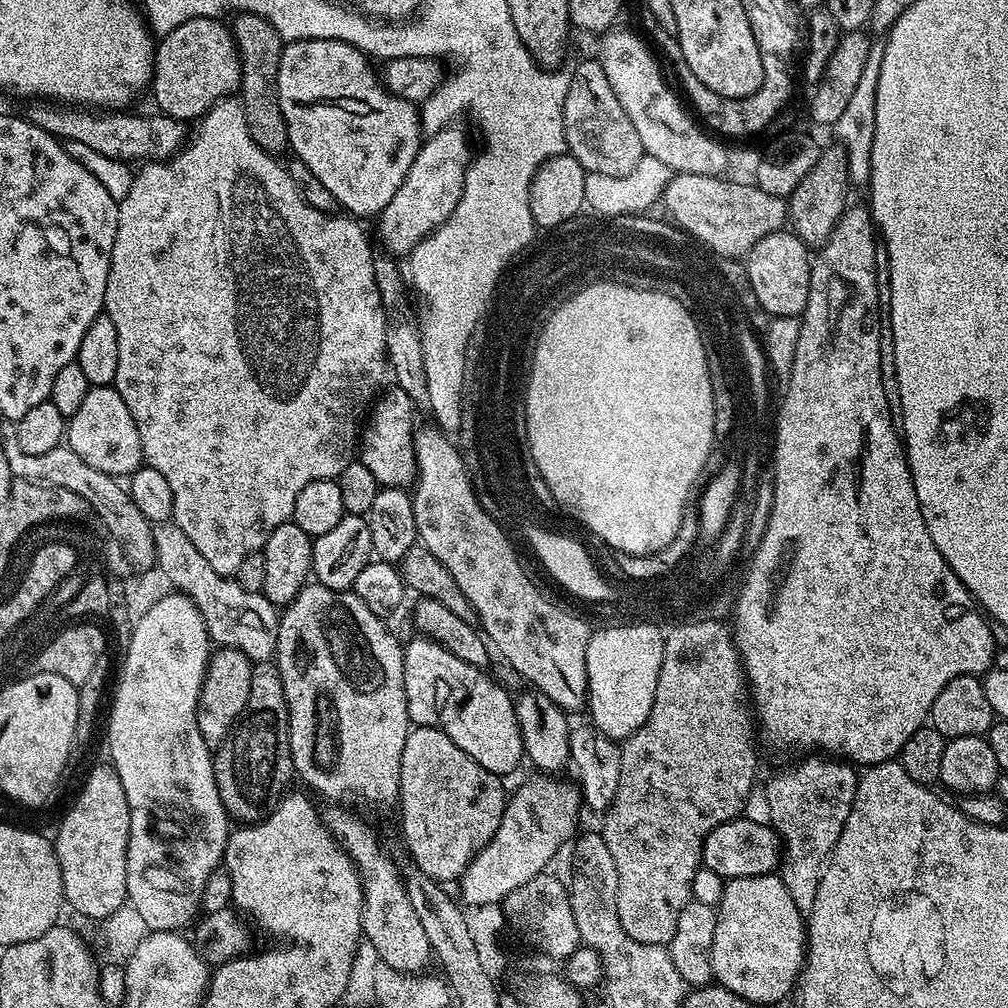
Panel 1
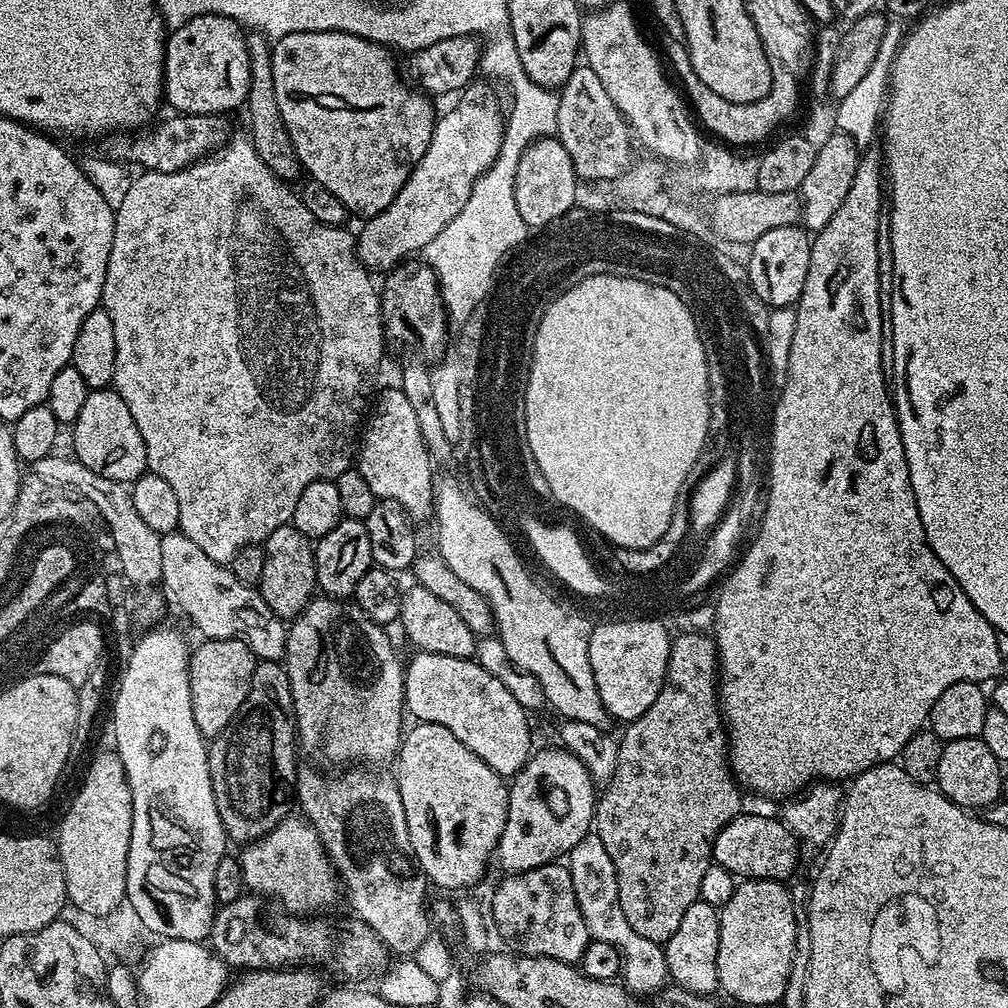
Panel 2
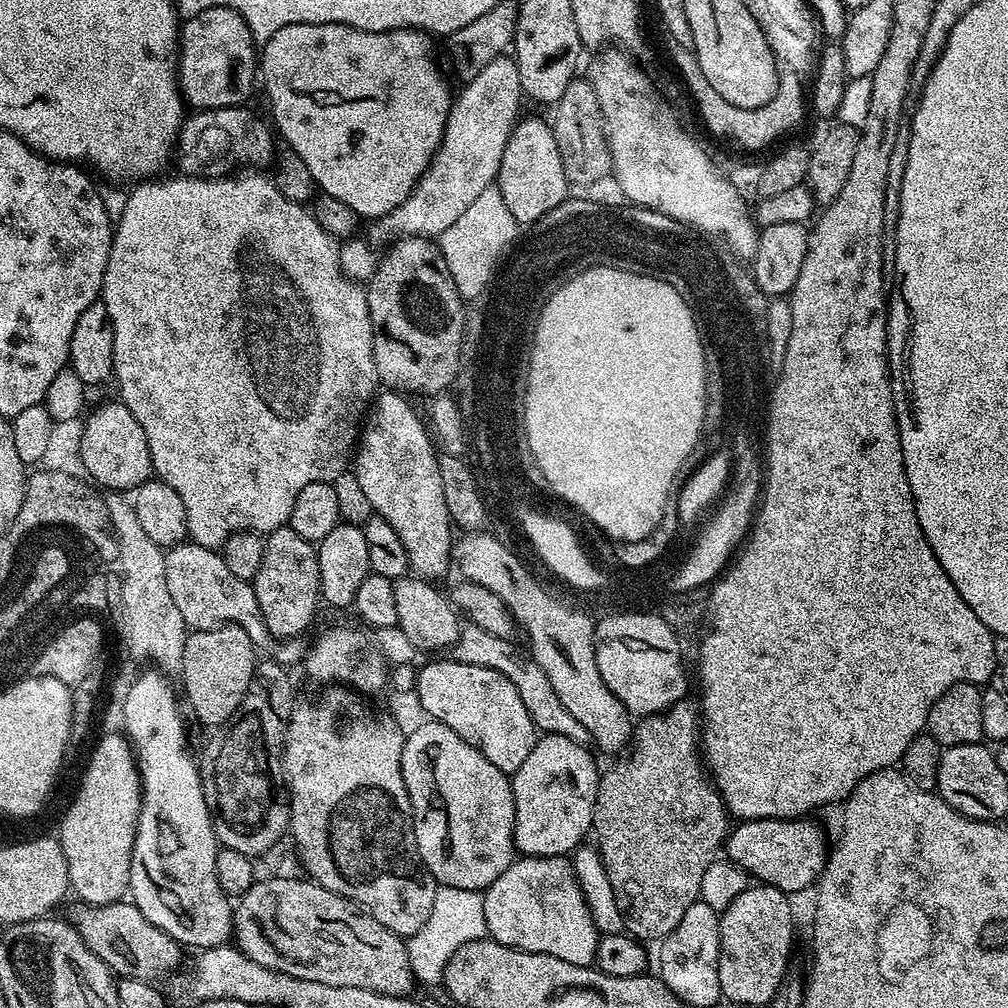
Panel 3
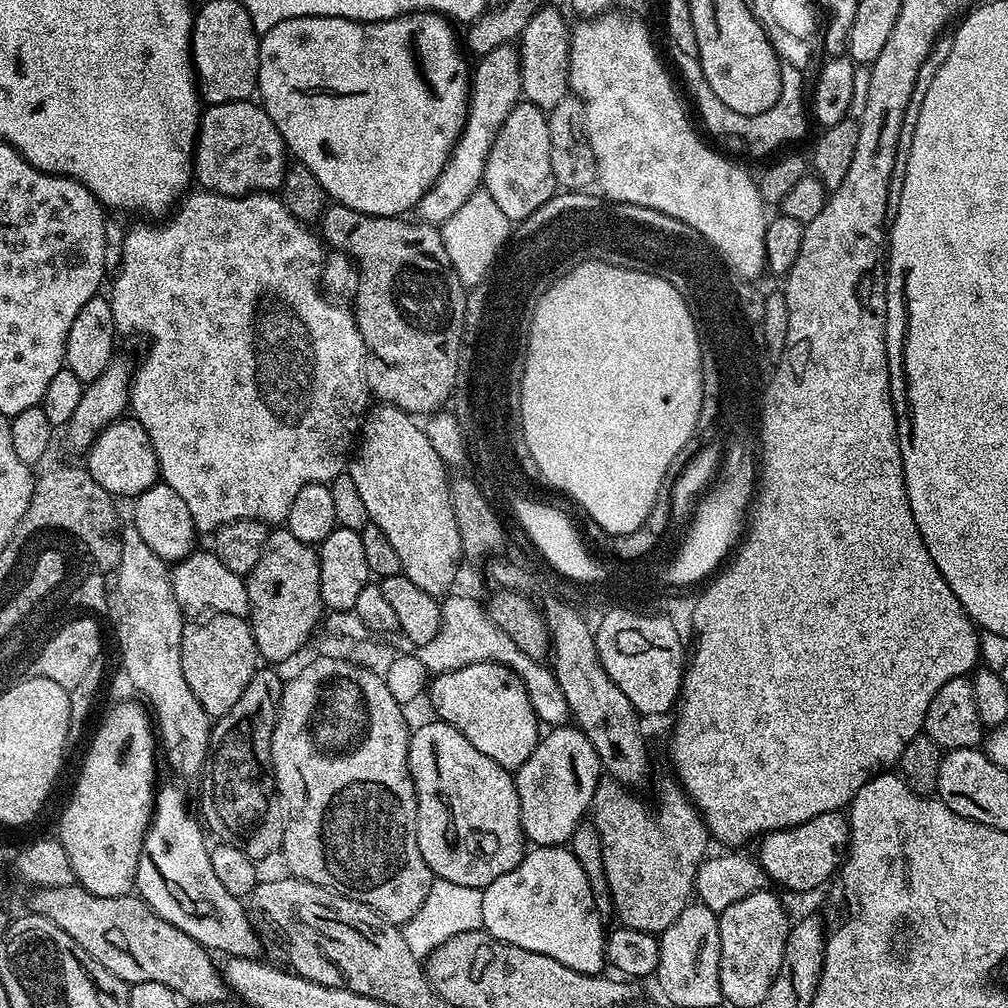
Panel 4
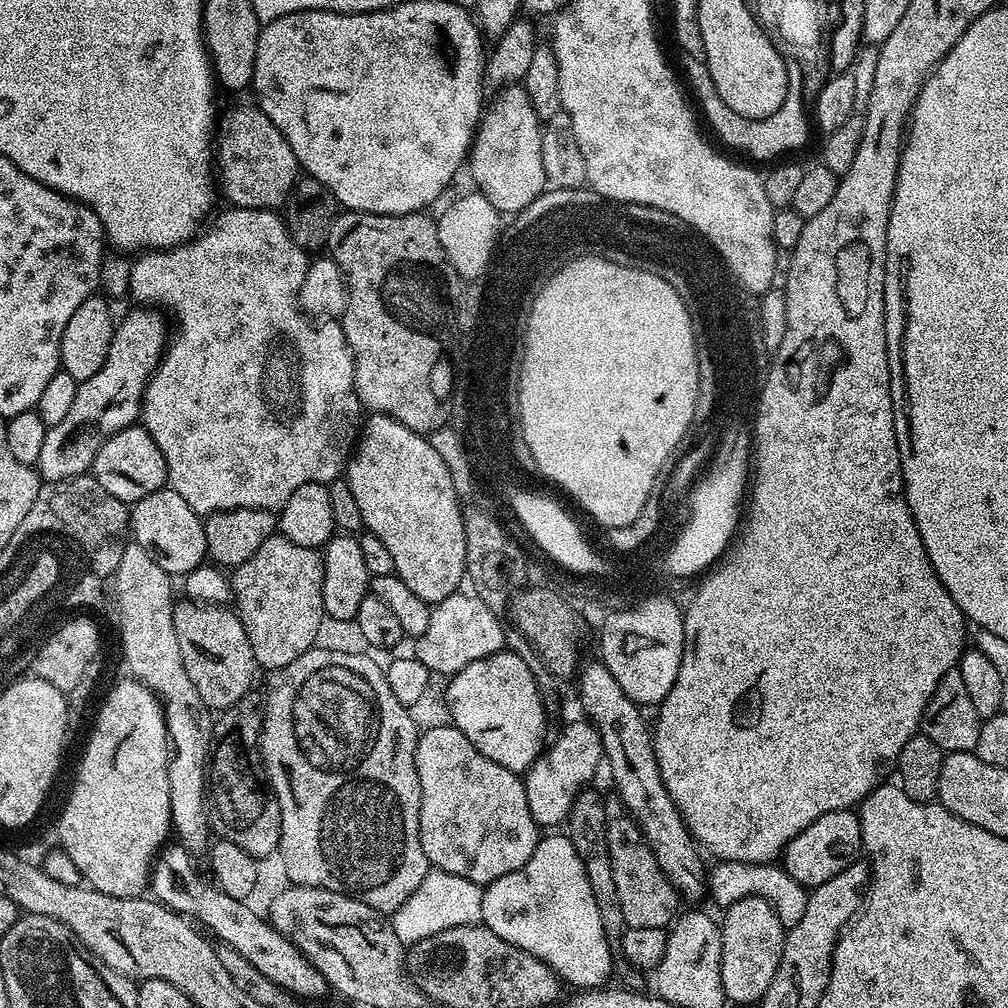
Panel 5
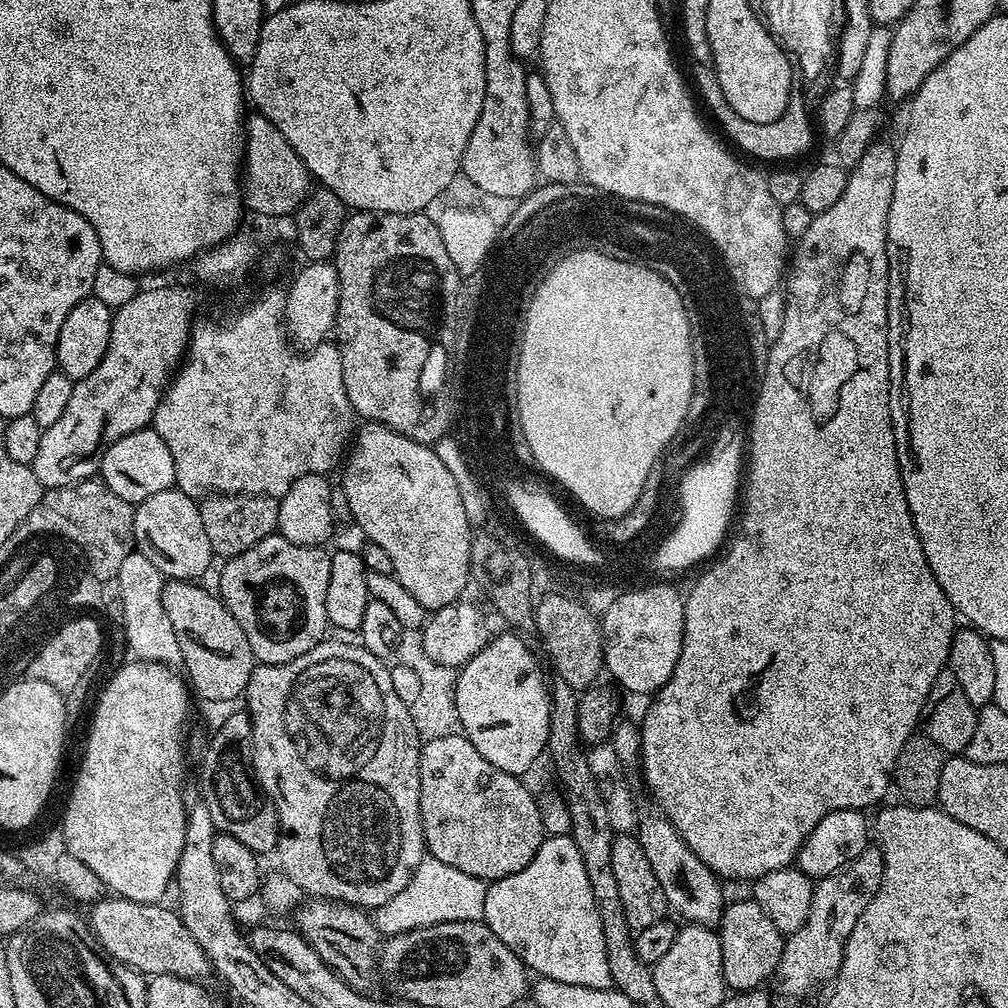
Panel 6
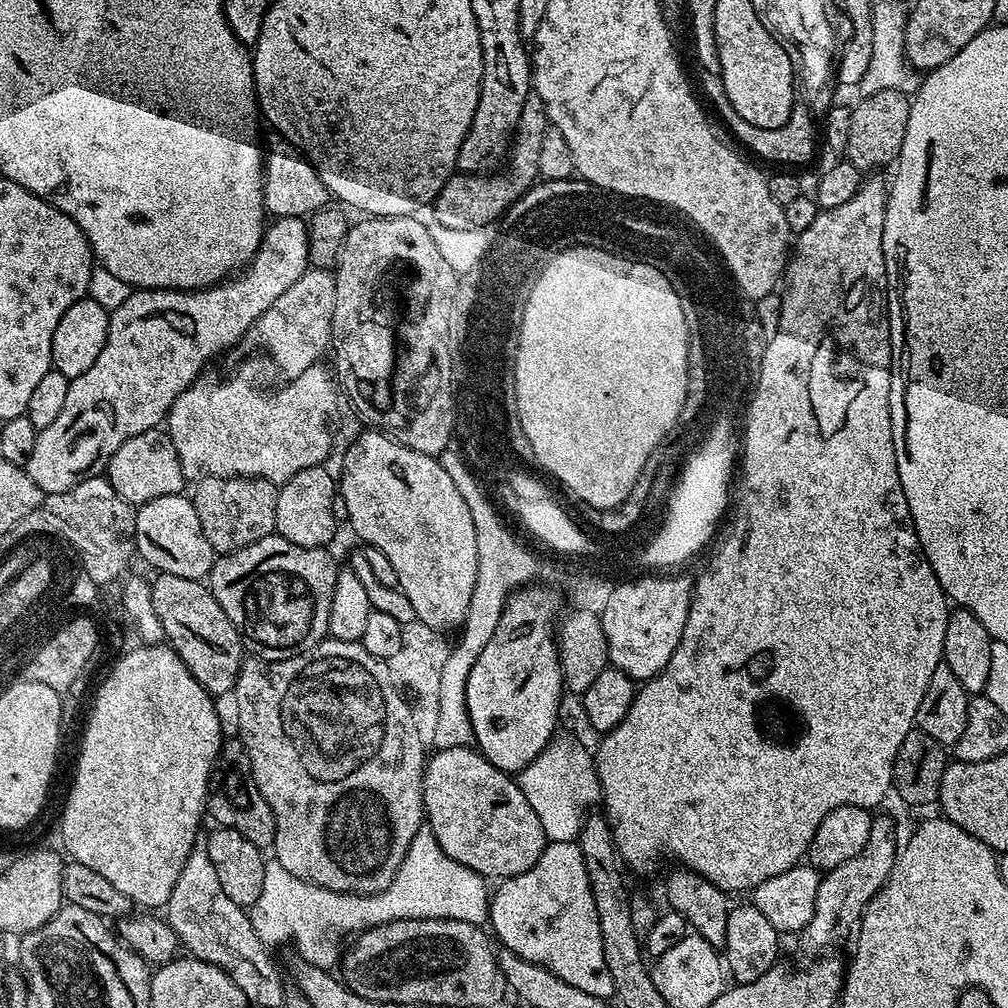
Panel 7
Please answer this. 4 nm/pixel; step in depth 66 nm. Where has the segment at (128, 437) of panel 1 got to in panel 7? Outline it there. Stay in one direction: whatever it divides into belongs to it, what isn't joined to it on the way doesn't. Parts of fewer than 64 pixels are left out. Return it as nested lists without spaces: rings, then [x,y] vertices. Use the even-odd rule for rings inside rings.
[[[151,428],[142,434],[134,434],[108,460],[106,478],[110,486],[127,504],[139,506],[154,498],[174,496],[185,491],[186,477],[178,462],[178,454],[174,450],[172,440],[167,431]]]

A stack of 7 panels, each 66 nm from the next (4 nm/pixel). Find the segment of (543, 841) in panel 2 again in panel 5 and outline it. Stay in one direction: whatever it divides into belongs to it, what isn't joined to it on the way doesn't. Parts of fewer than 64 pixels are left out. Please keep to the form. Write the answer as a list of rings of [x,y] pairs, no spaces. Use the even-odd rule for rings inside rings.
[[[580,718],[577,724],[566,725],[556,744],[551,744],[547,745],[543,754],[537,756],[536,761],[522,776],[530,814],[536,825],[544,830],[555,829],[555,824],[563,825],[567,821],[575,799],[592,784],[592,775],[604,760],[602,738],[595,726],[584,718]]]

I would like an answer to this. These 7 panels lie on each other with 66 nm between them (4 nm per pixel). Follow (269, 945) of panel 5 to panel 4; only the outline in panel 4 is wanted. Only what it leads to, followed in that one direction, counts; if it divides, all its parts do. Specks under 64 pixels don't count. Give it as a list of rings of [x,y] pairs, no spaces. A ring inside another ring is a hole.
[[[164,783],[159,785],[156,803],[152,810],[152,821],[148,823],[144,845],[140,848],[135,891],[141,900],[152,907],[154,914],[158,914],[158,918],[166,918],[170,926],[178,926],[182,934],[190,934],[190,938],[194,938],[194,942],[198,942],[204,948],[216,954],[224,952],[225,957],[241,956],[255,960],[261,955],[259,952],[262,938],[252,926],[245,901],[239,896],[230,894],[230,890],[225,890],[222,882],[218,882],[218,877],[214,874],[214,866],[210,866],[209,845],[204,845],[205,829],[194,812],[193,816],[188,809],[188,800],[178,785]]]

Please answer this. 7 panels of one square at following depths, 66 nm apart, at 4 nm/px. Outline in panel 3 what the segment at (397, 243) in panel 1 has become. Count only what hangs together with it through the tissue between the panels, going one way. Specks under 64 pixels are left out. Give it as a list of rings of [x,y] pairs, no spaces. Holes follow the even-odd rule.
[[[511,55],[495,56],[473,80],[467,81],[455,97],[444,137],[431,164],[420,175],[414,190],[393,212],[373,219],[368,228],[368,240],[348,238],[340,246],[340,268],[346,278],[367,282],[376,273],[382,253],[398,240],[408,236],[439,238],[488,188],[493,187],[496,175],[516,121],[521,115],[520,79],[518,66]]]

